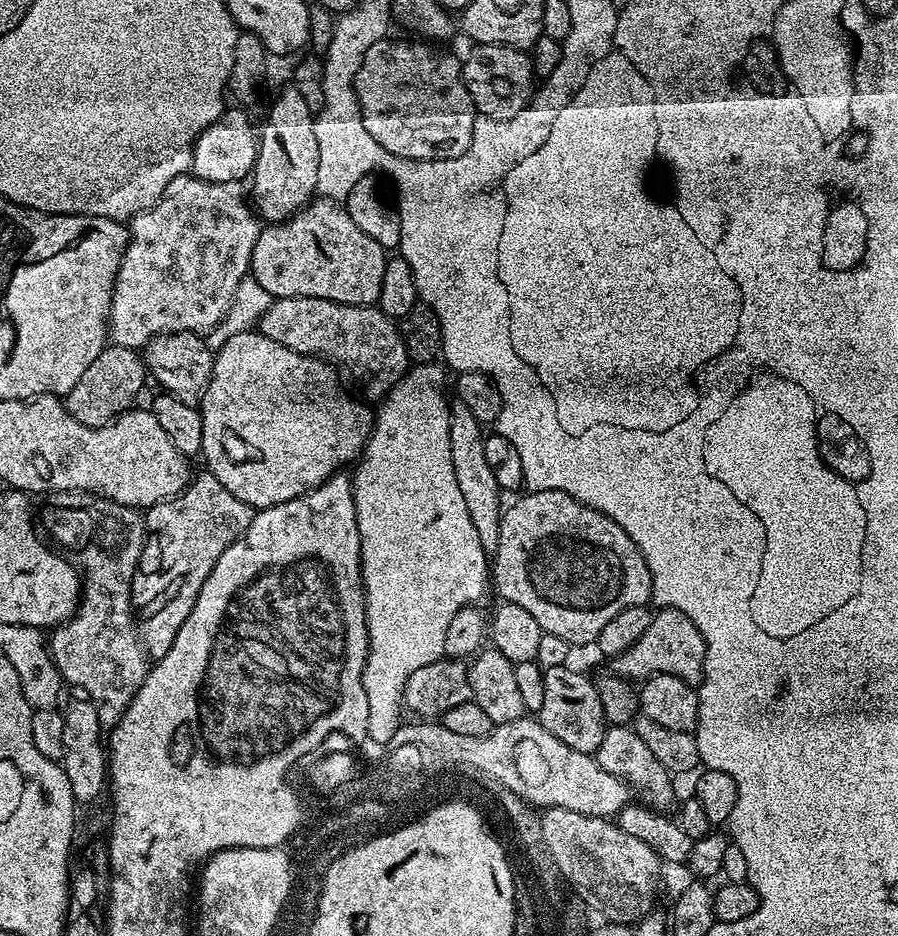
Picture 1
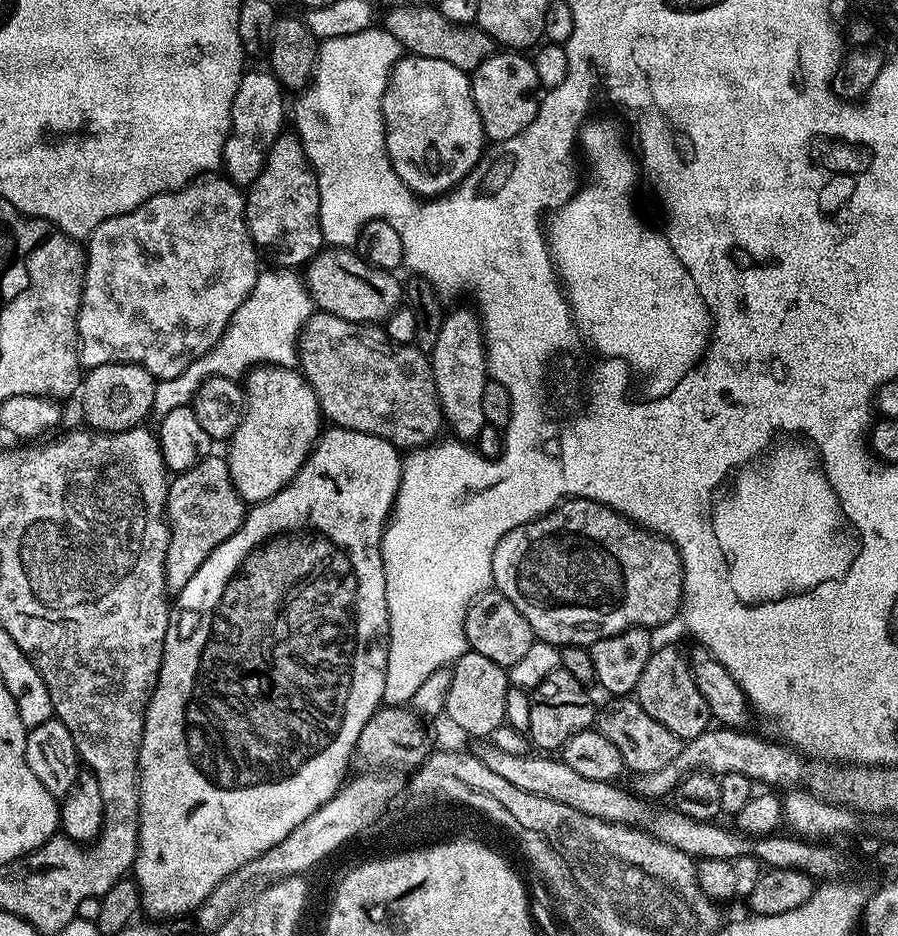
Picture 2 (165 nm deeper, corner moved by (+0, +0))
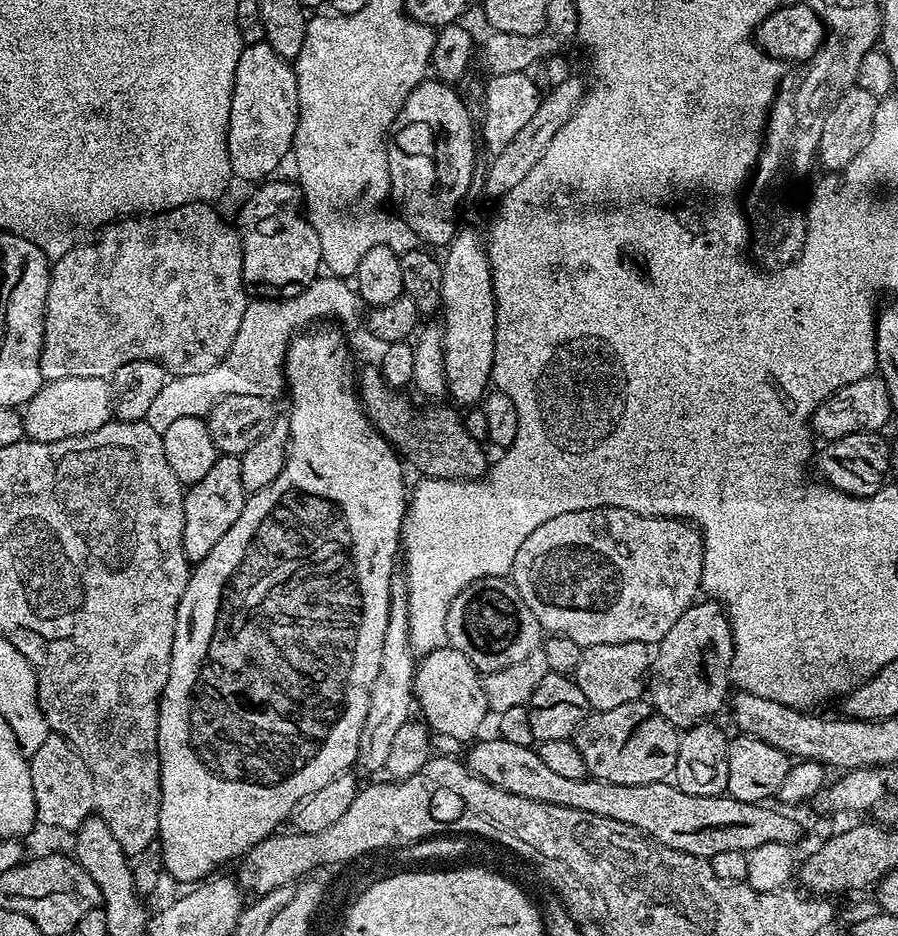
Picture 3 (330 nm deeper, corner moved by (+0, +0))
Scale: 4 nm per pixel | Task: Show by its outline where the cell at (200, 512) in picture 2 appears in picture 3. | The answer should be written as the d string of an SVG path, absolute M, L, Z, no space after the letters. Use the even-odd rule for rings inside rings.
M217 455L214 466L198 482L187 485L184 493L184 529L182 530L182 550L193 565L202 562L214 546L238 522L246 493L242 486L242 462L239 456Z

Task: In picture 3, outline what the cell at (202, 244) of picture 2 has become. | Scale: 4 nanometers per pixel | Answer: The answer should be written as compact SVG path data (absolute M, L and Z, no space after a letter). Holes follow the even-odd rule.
M208 202L187 204L165 212L137 214L123 220L114 220L91 242L81 242L66 254L55 257L50 271L52 277L44 311L44 346L40 355L40 369L45 381L58 378L110 378L119 368L126 366L126 362L135 360L157 360L169 377L206 374L206 370L214 370L214 366L218 366L218 362L226 358L234 338L238 335L238 326L242 326L242 318L246 314L246 306L250 299L250 292L242 274L240 233L233 225L231 228L224 221L223 214L216 209L216 206Z

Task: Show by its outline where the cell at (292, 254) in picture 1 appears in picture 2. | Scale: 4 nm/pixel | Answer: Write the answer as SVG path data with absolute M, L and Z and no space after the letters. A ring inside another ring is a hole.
M325 247L308 261L302 280L308 296L319 311L329 312L338 318L346 318L359 324L379 325L388 315L401 307L402 284L393 273L368 264L355 251L348 248Z

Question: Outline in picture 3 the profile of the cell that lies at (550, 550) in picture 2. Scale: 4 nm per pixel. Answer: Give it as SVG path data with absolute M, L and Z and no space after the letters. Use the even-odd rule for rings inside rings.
M591 508L590 510L574 510L566 514L558 514L558 518L550 518L550 522L542 522L534 534L518 546L518 554L514 554L514 566L510 573L512 585L522 594L522 602L530 606L530 614L538 618L541 629L548 634L559 634L578 642L583 649L599 644L617 644L618 642L642 642L649 646L659 644L660 639L682 618L682 614L697 603L702 589L702 562L704 561L704 543L700 537L700 529L687 520L673 520L670 516L643 516L634 514L625 508Z

